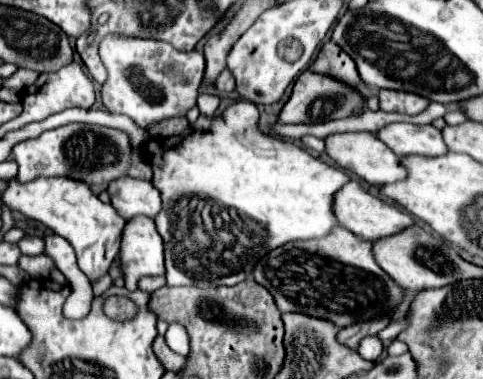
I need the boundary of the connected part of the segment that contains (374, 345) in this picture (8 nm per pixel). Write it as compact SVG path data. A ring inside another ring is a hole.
M364 337L358 345L358 353L366 359L366 361L378 361L384 353L384 345L378 337Z

